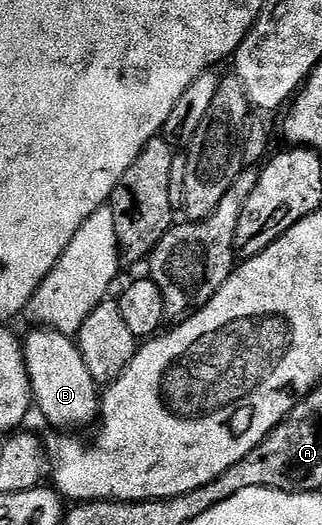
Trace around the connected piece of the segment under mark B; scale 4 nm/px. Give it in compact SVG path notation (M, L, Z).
M43 327L33 328L33 333L23 338L26 371L32 384L32 400L35 408L52 425L57 425L60 431L76 431L79 425L88 425L100 416L101 390L98 388L94 375L86 368L86 363L80 354L79 344L67 333L57 333L55 329Z

